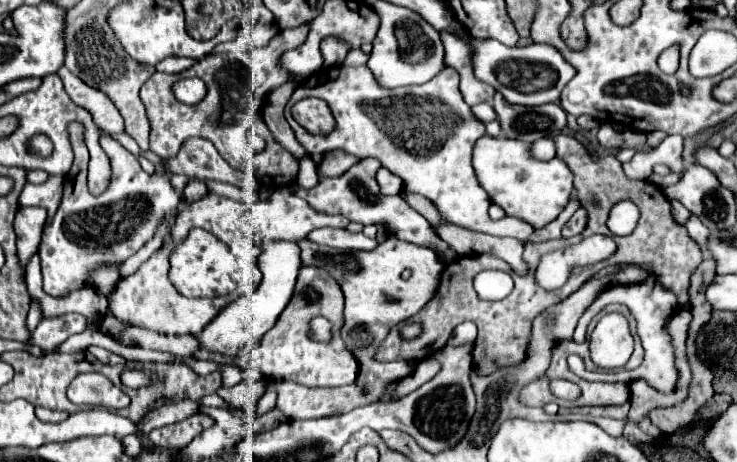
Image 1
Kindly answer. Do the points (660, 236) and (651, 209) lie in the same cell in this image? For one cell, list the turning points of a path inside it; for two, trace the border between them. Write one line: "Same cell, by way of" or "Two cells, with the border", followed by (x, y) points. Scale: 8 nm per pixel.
Same cell, by way of (657, 223)

